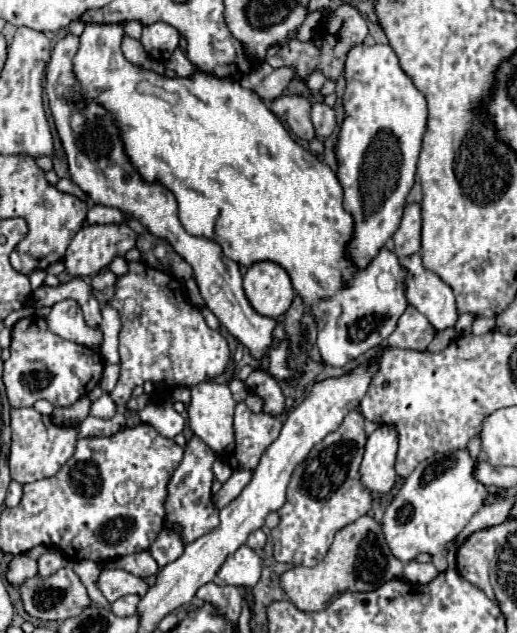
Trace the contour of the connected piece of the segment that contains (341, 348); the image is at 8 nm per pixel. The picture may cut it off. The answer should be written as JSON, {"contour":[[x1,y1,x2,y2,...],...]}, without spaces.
{"contour":[[87,23,85,31,81,35,81,47,75,55,75,75,77,81,83,87,83,93,87,99,99,101,103,103,109,111,113,111,113,117,117,119,117,125,121,127,121,135,125,135,125,151,131,159,131,163,137,167,137,171,141,173,141,177,145,181,159,181,165,187,169,187,169,191,173,191,173,195,177,197,179,203,179,219,183,223,183,227,191,233,191,235,199,235,199,237,207,237,213,239,221,245,225,257,229,257,231,261,243,265,243,267,251,267,255,263,261,261,271,261,281,265,293,283,295,293,303,299,303,303,311,309,313,319,317,323,317,345,321,351,321,359,327,365,333,367,343,367,353,363,355,359,359,359,361,355,365,355,369,349,375,349,379,345,383,345,387,341,387,337,397,329,397,321,399,317,405,313,407,309,407,271,405,267,399,263,397,255,393,251,389,251,387,247,383,247,377,257,371,259,371,263,367,267,359,267,357,263,353,263,353,259,349,257,347,245,353,239,353,215,347,213,343,209,343,187,337,181,337,175,311,151,303,149,299,143,295,143,291,139,291,135,287,133,287,129,281,125,281,121,267,109,267,103,261,101,257,95,253,95,253,91,245,91,239,81,231,81,231,79,217,79,213,75,205,75,201,71,197,71,191,79,167,79,165,75,157,75,153,71,141,71,141,67,133,67,133,63,129,63,123,55,121,55,121,39,123,39,123,25,99,25,99,23]]}

